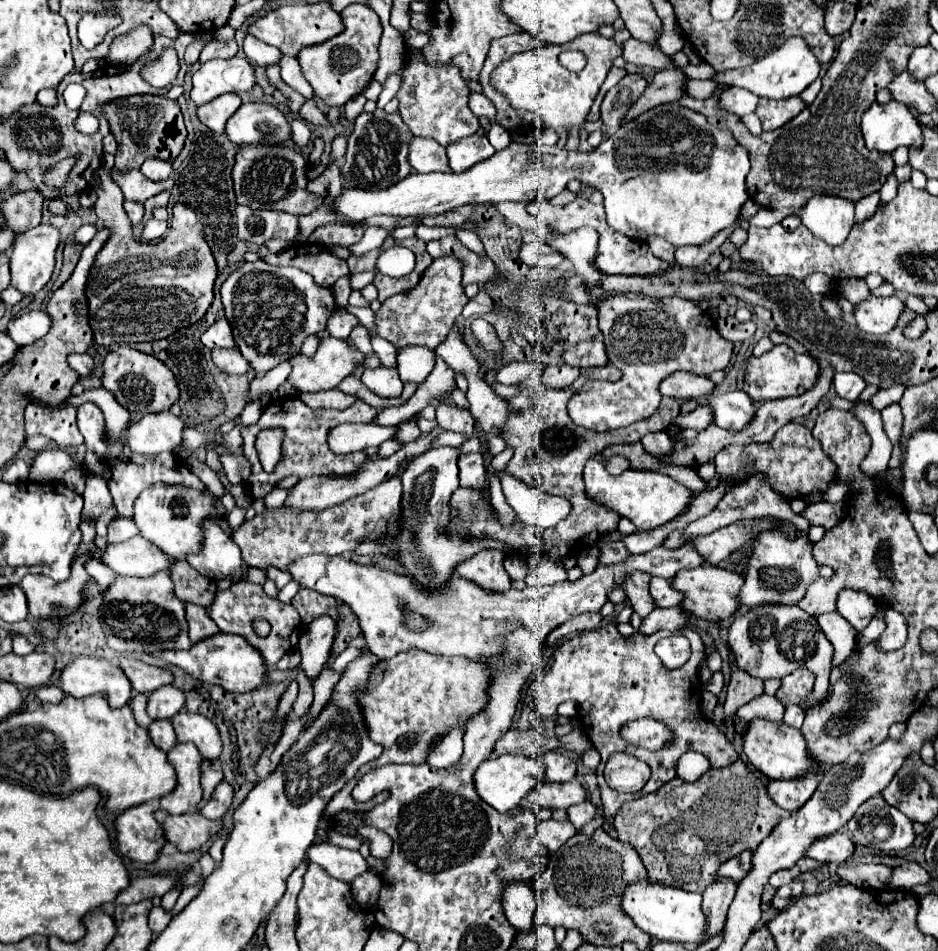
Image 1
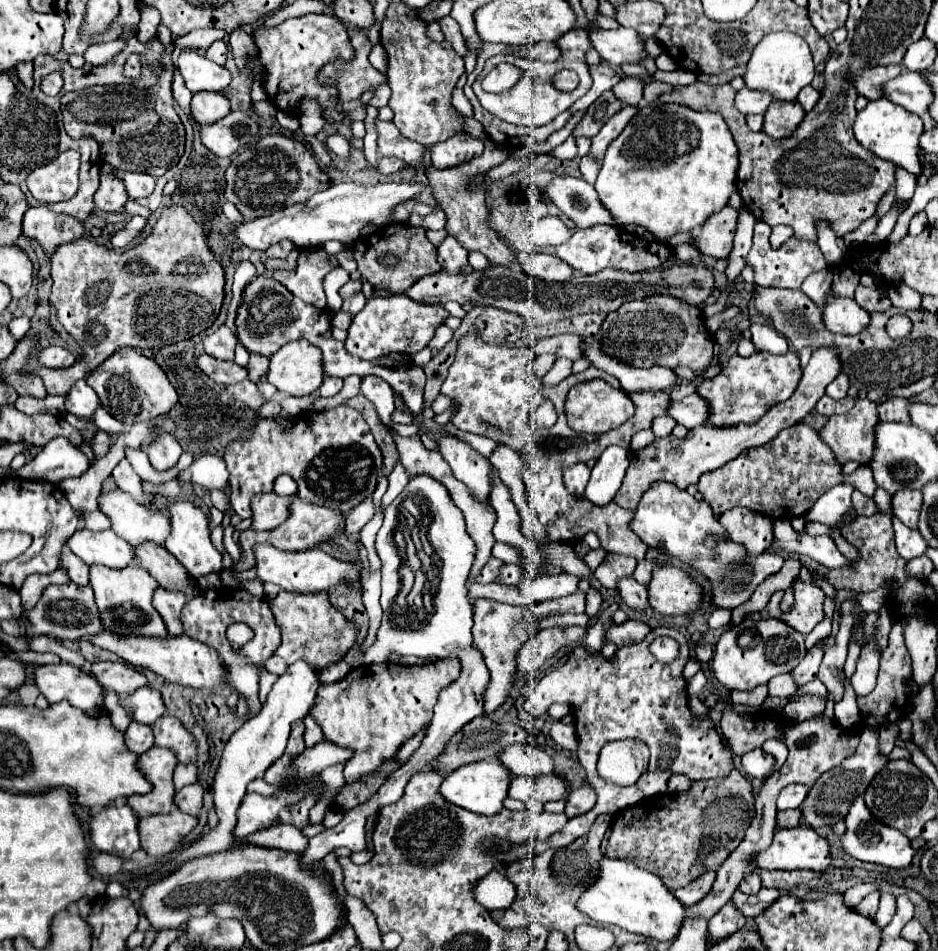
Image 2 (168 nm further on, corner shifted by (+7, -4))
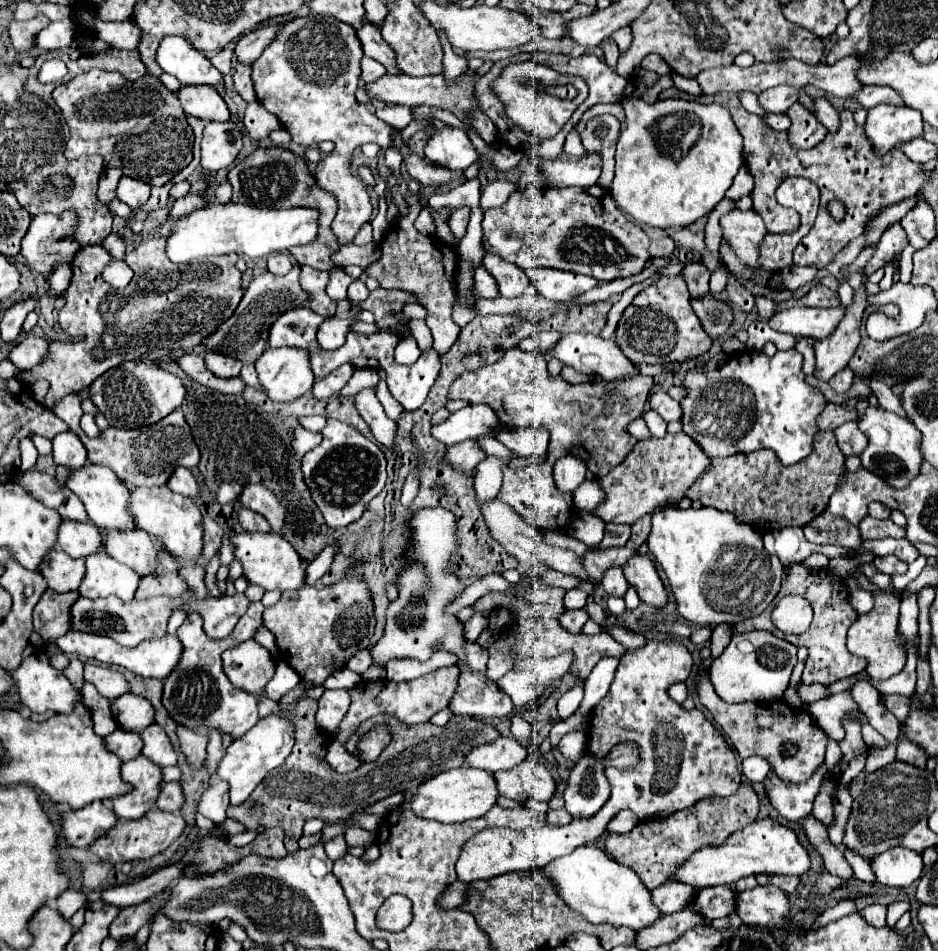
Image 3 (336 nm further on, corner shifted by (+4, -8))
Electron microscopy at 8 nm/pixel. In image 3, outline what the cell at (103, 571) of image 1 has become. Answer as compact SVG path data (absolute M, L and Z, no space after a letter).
M54 549L48 553L44 565L40 567L40 573L44 575L46 583L50 589L56 593L68 593L68 591L78 591L80 583L84 581L86 569L84 569L84 559L72 559L60 549Z

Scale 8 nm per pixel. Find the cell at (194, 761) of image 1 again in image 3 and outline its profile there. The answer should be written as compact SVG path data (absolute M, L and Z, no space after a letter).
M140 755L122 763L122 777L134 785L134 791L112 799L112 809L120 819L140 819L154 807L162 791L162 767Z

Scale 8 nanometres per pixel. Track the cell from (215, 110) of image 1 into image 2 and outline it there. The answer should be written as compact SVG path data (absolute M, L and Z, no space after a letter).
M201 91L193 95L191 111L195 115L195 121L213 123L217 119L223 119L231 109L229 109L229 101L221 93Z

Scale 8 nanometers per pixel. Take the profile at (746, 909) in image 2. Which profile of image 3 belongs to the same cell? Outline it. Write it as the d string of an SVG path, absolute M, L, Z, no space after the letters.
M706 887L698 891L696 899L692 901L692 907L700 909L700 913L710 919L730 917L732 913L736 913L736 899L738 891L734 887Z

